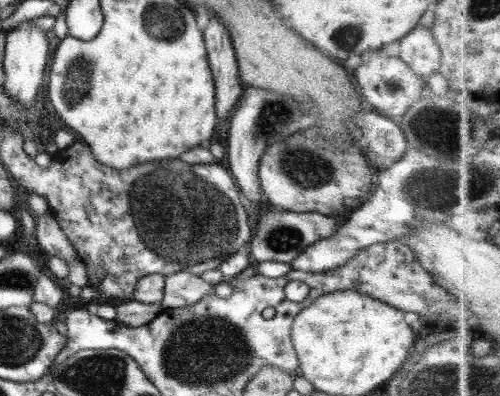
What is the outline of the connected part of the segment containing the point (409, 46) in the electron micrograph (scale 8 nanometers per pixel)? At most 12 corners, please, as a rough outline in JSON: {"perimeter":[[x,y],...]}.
{"perimeter":[[417,24],[398,42],[398,57],[415,76],[437,72],[439,48]]}

